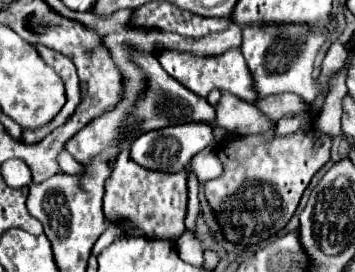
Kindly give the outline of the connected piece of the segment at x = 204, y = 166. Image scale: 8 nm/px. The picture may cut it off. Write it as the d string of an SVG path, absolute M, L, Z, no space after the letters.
M213 142L196 154L190 161L188 174L196 174L200 183L219 178L223 174L223 165L216 154L218 149L219 144Z

